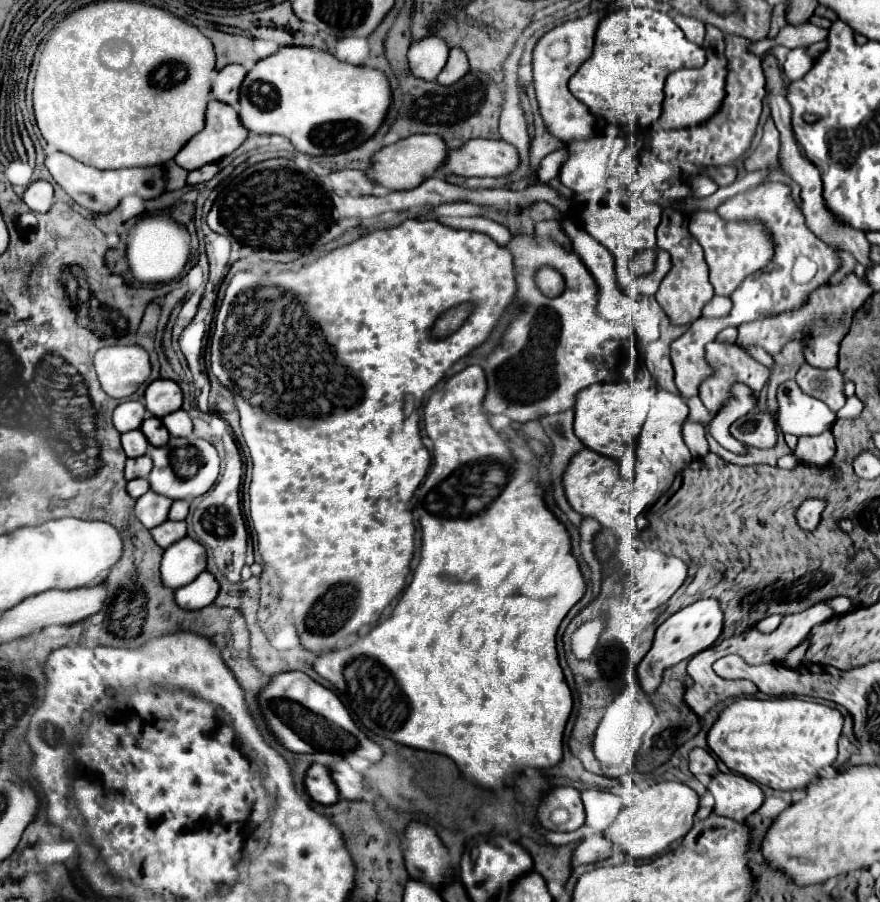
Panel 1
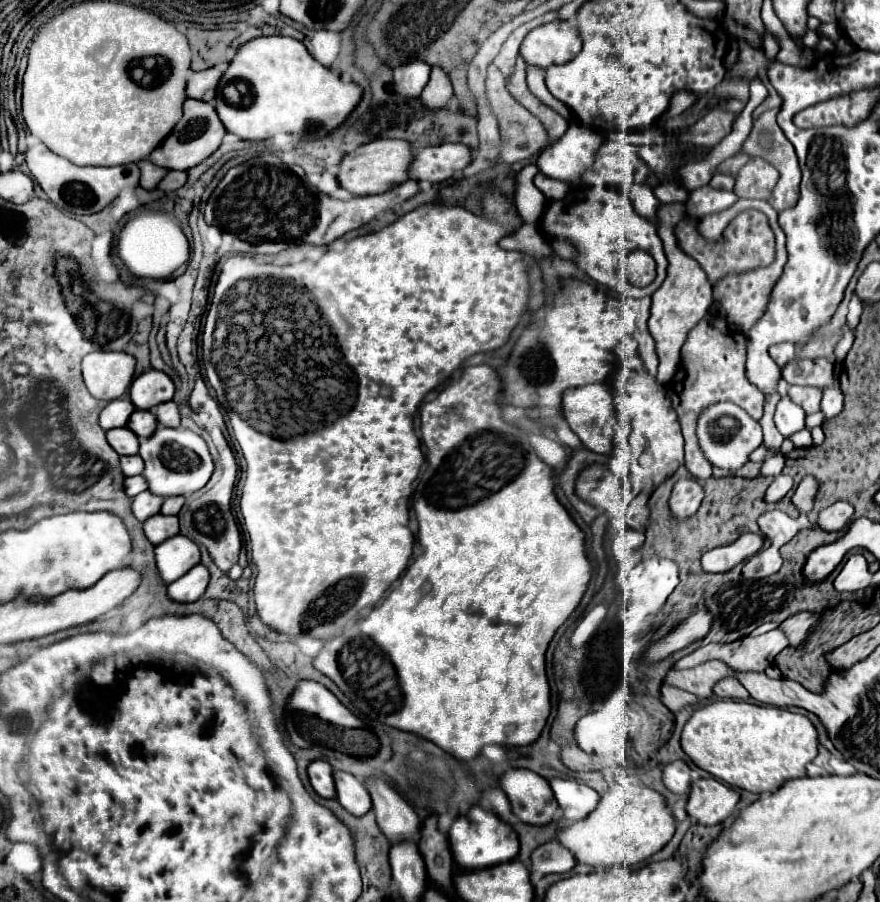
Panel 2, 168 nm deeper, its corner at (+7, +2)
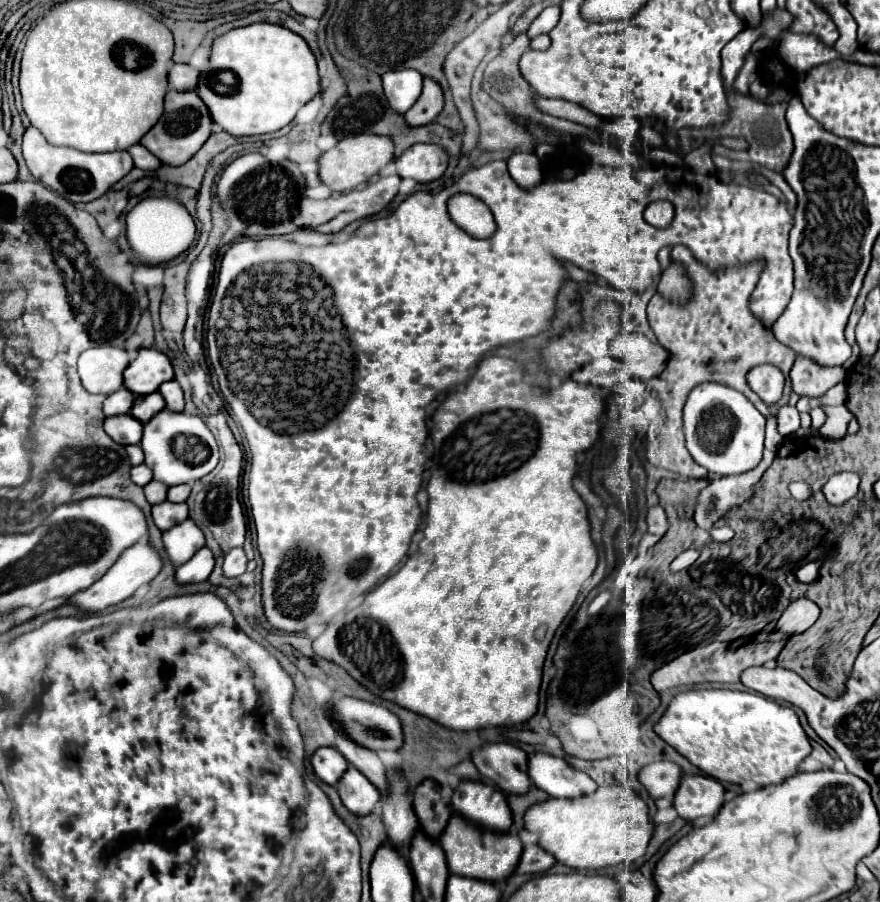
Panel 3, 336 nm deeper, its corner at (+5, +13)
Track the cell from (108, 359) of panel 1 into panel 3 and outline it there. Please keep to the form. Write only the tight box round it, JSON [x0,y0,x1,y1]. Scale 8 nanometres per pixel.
[78,344,130,396]

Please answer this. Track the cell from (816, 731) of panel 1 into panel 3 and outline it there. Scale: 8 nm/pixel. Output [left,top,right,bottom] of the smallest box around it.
[654,688,812,786]

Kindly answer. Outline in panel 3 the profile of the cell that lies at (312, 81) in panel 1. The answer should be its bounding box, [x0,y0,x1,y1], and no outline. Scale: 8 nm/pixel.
[196,24,322,136]

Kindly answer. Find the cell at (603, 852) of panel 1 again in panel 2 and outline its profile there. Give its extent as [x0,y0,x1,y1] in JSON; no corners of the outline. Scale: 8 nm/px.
[530,841,576,875]

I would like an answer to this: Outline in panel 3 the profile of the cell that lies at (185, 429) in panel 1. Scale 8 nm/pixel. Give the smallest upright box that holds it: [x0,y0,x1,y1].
[158,380,184,412]

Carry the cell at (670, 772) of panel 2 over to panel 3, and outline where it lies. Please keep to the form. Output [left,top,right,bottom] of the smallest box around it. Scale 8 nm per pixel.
[638,760,682,800]

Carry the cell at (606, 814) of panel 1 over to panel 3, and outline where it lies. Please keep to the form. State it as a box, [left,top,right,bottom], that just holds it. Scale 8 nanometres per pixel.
[528,754,598,798]

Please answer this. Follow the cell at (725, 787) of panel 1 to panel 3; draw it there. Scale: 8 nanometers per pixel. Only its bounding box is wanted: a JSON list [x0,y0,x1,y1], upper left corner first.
[674,774,724,820]

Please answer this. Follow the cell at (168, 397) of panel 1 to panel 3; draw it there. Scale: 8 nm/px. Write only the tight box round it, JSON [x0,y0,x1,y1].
[124,348,174,396]

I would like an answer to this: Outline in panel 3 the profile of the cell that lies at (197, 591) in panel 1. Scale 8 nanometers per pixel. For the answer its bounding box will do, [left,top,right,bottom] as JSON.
[176,546,214,584]

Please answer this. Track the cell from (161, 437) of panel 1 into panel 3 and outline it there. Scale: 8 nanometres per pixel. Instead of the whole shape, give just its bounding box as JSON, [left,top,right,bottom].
[130,392,164,424]

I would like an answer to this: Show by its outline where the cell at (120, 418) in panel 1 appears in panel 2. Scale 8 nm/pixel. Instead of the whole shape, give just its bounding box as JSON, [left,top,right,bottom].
[100,397,134,431]

